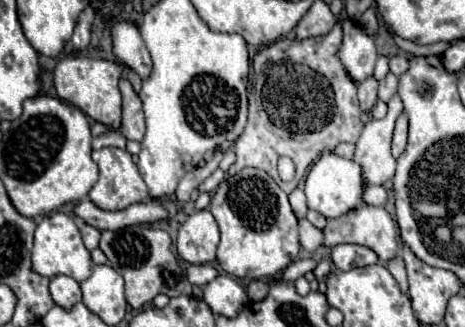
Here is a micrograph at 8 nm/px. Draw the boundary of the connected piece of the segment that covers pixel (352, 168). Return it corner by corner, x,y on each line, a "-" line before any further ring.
325,151
319,161
311,167
307,179
305,179
305,195
307,195
307,207
313,211
319,211
327,219
337,219
351,209
357,209
363,205
363,193
365,193
365,177
363,177
363,167
355,163
353,159
339,157
331,151

